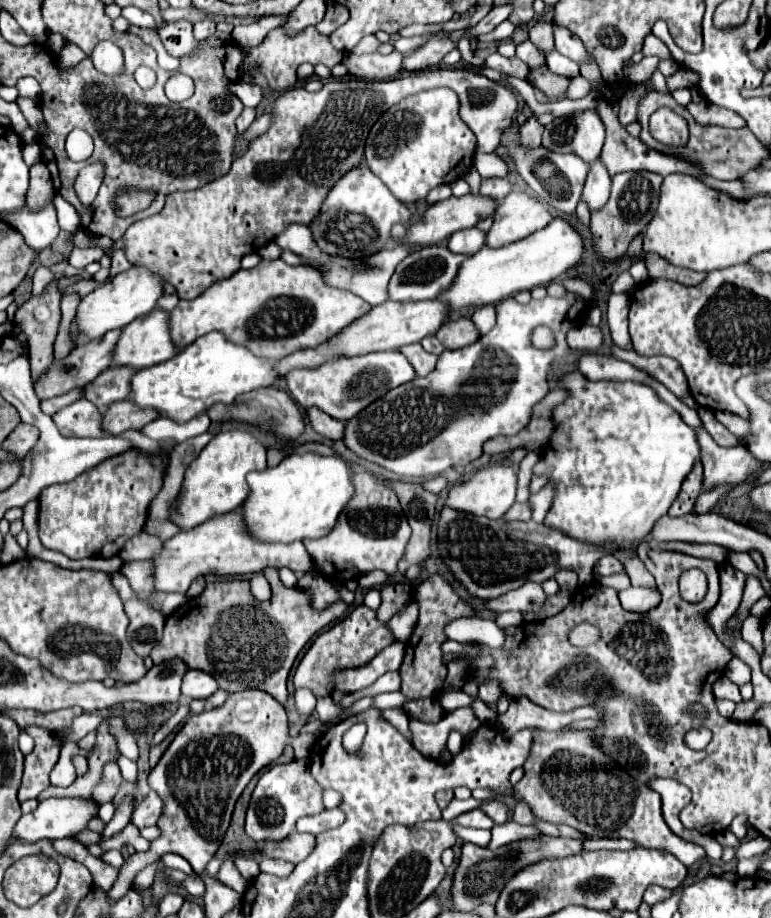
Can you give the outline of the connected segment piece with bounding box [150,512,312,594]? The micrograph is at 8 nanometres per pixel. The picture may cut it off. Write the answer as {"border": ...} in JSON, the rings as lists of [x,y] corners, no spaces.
{"border":[[[230,512],[230,514],[224,514],[224,516],[214,516],[210,518],[208,522],[192,528],[192,530],[182,530],[178,532],[174,538],[166,540],[162,544],[162,550],[156,552],[150,562],[154,564],[154,586],[156,590],[162,590],[162,592],[180,592],[180,594],[186,594],[188,586],[194,582],[194,578],[198,576],[206,576],[206,574],[214,574],[214,576],[248,576],[248,574],[256,574],[264,568],[284,568],[288,566],[290,570],[294,570],[296,574],[306,574],[310,568],[312,568],[312,560],[310,560],[310,554],[306,552],[304,544],[302,542],[292,542],[292,544],[260,544],[256,542],[254,538],[250,538],[244,530],[244,522],[242,522],[242,516],[240,512]]]}

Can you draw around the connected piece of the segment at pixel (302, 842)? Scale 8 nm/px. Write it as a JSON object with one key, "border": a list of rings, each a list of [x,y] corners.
{"border":[[[294,832],[292,836],[280,840],[280,842],[264,842],[262,856],[270,858],[282,858],[292,864],[302,862],[316,846],[316,838],[312,834],[300,834]]]}

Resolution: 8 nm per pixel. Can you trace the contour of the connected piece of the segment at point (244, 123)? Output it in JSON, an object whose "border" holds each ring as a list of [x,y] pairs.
{"border":[[[244,108],[242,114],[240,114],[238,120],[236,120],[238,132],[246,132],[246,128],[254,122],[254,118],[256,118],[256,110],[254,110],[254,108]]]}

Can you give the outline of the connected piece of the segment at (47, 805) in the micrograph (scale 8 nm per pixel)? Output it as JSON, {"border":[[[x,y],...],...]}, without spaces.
{"border":[[[86,796],[86,798],[48,798],[48,800],[40,802],[36,812],[24,814],[18,820],[18,824],[14,828],[14,836],[18,836],[24,842],[38,842],[42,838],[48,838],[48,840],[70,838],[70,836],[76,836],[80,830],[84,830],[88,826],[88,822],[98,816],[98,808],[100,808],[100,804],[94,800],[94,796]]]}

